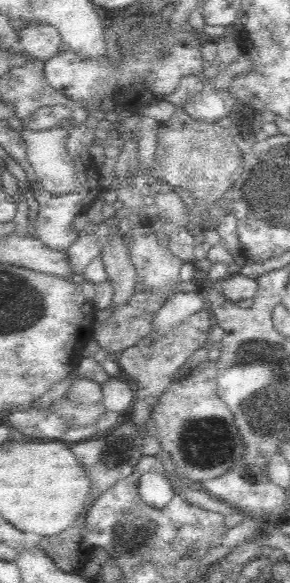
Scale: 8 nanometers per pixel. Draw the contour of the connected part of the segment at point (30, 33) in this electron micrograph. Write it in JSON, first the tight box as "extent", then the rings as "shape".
{"extent":[18,22,63,61],"shape":[[[24,22],[26,27],[18,33],[25,55],[46,61],[63,47],[59,31],[54,27],[36,22]]]}

